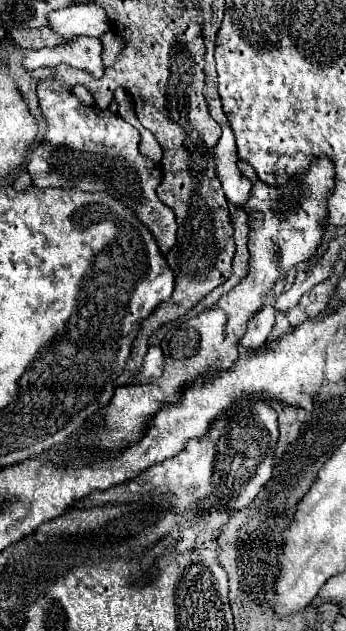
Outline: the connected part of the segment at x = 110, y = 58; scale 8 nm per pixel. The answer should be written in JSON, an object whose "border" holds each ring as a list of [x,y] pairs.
{"border":[[[105,32],[99,40],[101,40],[101,44],[103,44],[103,54],[101,54],[103,64],[105,64],[105,66],[113,66],[113,64],[117,62],[119,52],[123,50],[123,38],[119,38],[119,36],[113,34],[113,32]]]}

